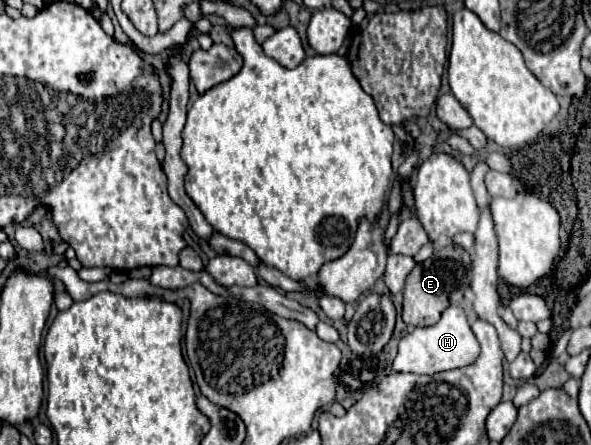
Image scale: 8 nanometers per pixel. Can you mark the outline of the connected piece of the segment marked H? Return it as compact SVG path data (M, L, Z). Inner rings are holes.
M449 305L441 319L429 327L415 327L399 341L399 353L393 361L393 371L435 375L441 371L451 371L457 367L471 365L479 357L479 341L475 339L467 315L459 305Z

